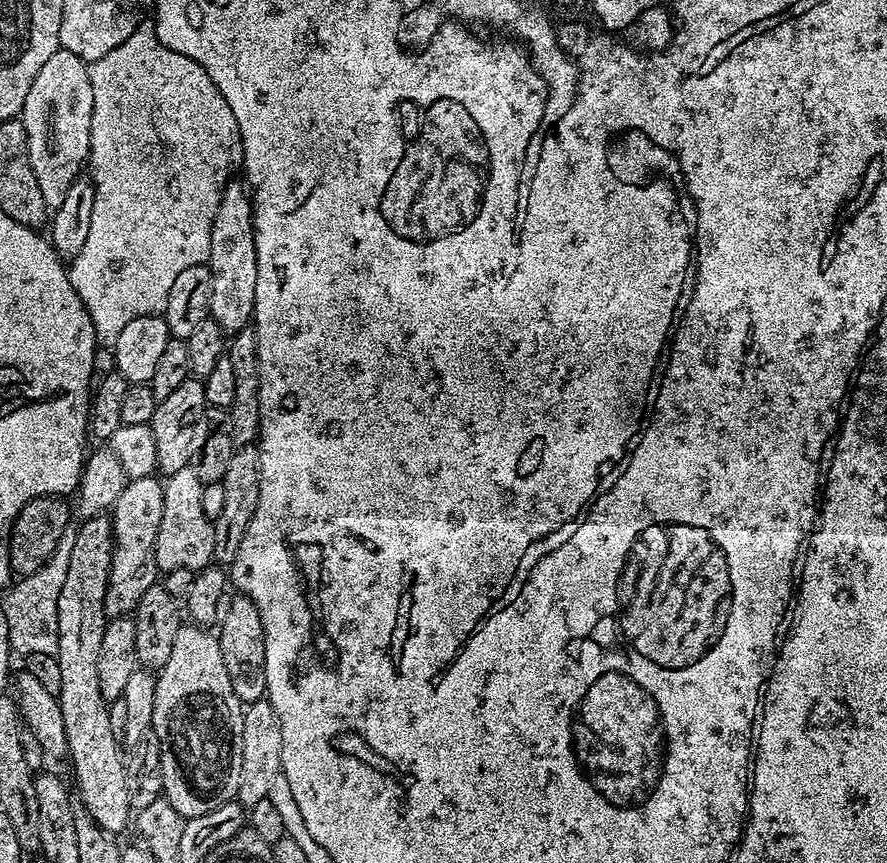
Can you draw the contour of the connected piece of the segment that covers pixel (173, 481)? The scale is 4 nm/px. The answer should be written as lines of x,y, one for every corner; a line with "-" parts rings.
190,467
178,470
178,474
163,481
162,522
158,526
156,539
156,566
161,573
170,570
190,570
197,573
213,563
214,530
213,521
206,518
202,510
204,483

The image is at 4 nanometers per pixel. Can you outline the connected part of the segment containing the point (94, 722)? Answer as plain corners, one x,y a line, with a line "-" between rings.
103,514
85,519
80,525
81,528
75,529
74,532
74,550
70,550
70,567
66,570
66,582
58,593
58,650
54,657
56,668
60,671
58,699
62,706
62,718
66,722
67,759
72,760
72,772
76,775
77,786
80,787
79,801
98,827
113,834
120,834
127,824
129,827
134,811
127,797
127,770
122,744
118,739
117,729
116,732
112,729
112,716
108,713
109,701
102,698
102,690
98,686
98,653
102,647
102,634
110,619
104,609
104,603
112,565
112,522

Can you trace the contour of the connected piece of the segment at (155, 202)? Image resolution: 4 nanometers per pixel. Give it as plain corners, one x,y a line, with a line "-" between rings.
144,26
137,27
134,34
130,34
130,38
126,38
126,42
122,42
122,46
114,46
114,50
110,50
110,54
106,54
106,58
98,58
91,61
88,69
90,74
90,86
94,90
94,110
92,111
92,151
90,153
90,168
92,164
92,172
90,171
90,179
96,185
96,193
94,194
94,214
90,218
90,234
86,238
86,243
82,245
82,250
78,250
78,254
67,265
68,277
74,286
74,290
78,294
78,298
82,298
82,302
86,306
88,316
92,320
92,325
96,331
97,341
114,342
118,338
118,334
126,326
126,322
134,322
134,318
139,316
155,316
163,313
166,306
166,298
170,298
170,286
174,286
178,274
182,274
182,270
187,270
189,266
198,266
199,264
207,264
208,255
210,254
210,230
212,229
212,219
218,210
218,202
224,193
224,185
233,179
232,171
237,171
238,165
244,159
244,151
242,150
242,142
240,141
240,131
238,130
238,122
234,118
234,110
230,110
230,106
226,102
226,98
222,98
222,94
218,90
218,86
214,86
214,82
210,78
210,74
206,74
206,70
202,66
198,66
198,62
194,62
190,58
186,58
186,54
178,54
170,51
166,46
162,46
162,42
156,36
155,27

